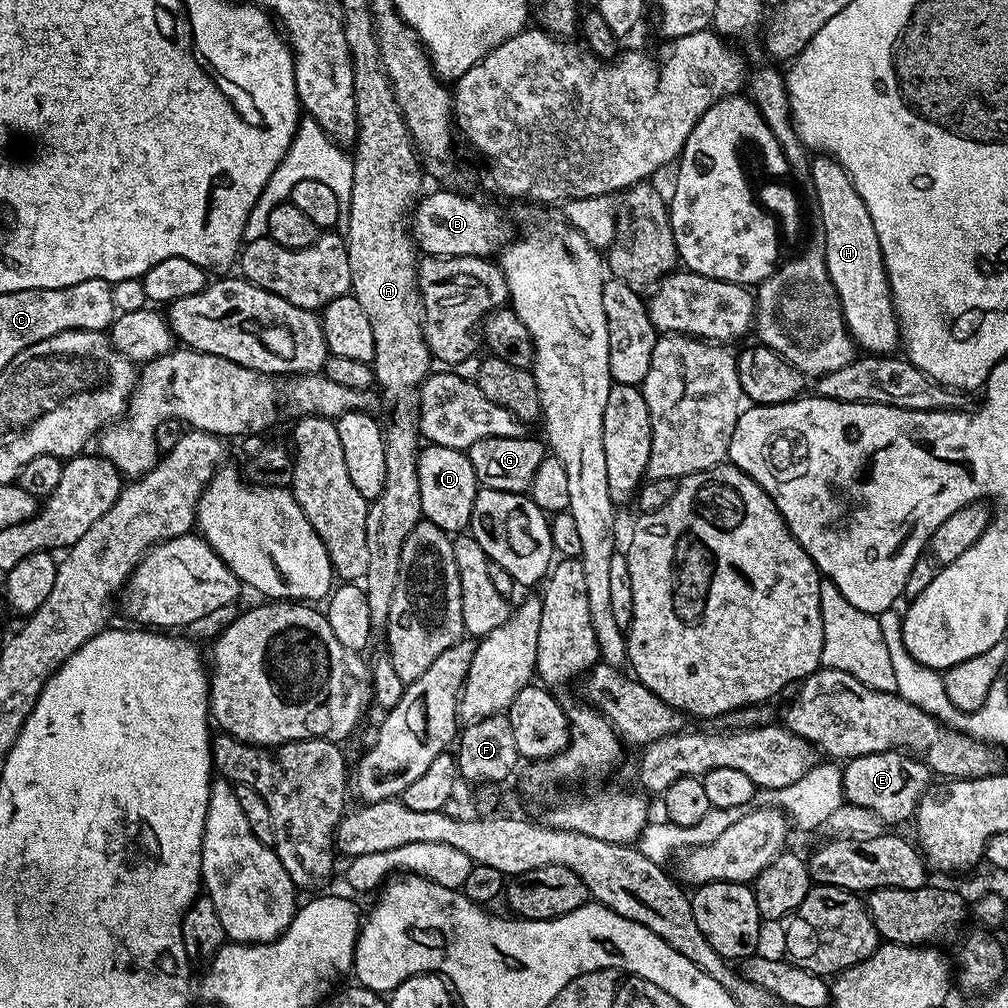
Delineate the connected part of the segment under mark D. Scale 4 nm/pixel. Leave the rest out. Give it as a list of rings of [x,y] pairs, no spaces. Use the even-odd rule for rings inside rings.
[[[434,443],[421,447],[418,480],[422,494],[420,511],[423,519],[434,522],[434,526],[449,534],[463,533],[472,523],[478,491],[476,471],[467,451],[438,446]]]

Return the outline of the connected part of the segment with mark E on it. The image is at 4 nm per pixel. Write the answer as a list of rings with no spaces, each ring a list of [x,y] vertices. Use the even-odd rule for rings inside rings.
[[[899,750],[859,756],[847,761],[842,771],[845,801],[870,810],[885,825],[900,824],[903,820],[911,821],[920,800],[934,780],[934,773],[927,764]]]

